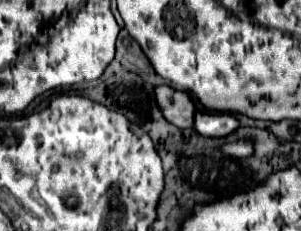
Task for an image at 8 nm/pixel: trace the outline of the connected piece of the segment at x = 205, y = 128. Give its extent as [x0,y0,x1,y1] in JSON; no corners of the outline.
[194,113,240,137]

